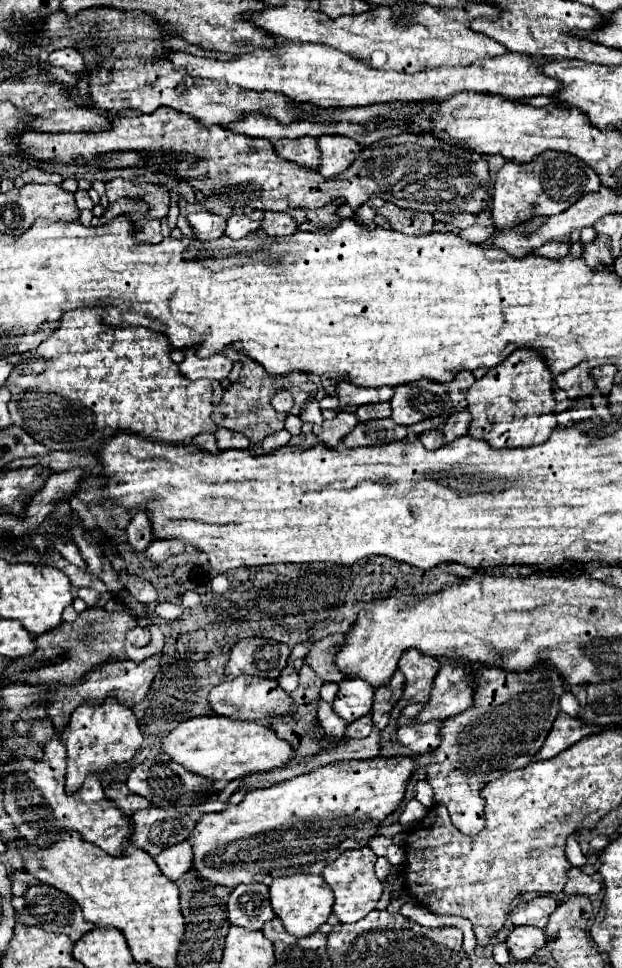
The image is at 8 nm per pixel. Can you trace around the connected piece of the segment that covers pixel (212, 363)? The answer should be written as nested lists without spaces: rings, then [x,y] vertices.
[[[186,350],[186,358],[180,364],[180,372],[190,378],[190,380],[198,380],[198,378],[210,378],[210,380],[224,380],[232,370],[232,362],[222,356],[222,354],[214,354],[210,358],[198,358],[192,350]]]

